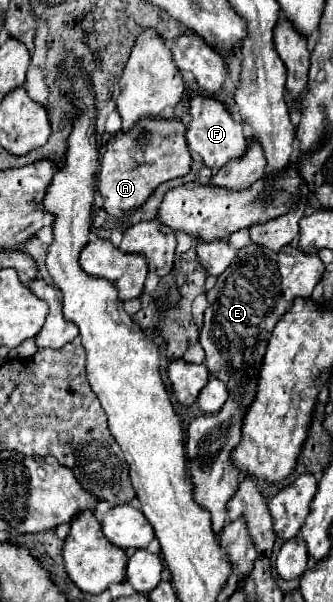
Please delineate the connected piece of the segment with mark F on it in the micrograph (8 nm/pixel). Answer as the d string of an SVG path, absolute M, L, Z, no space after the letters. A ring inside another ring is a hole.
M192 95L190 97L190 115L192 115L192 121L186 131L186 141L188 141L190 151L198 153L204 159L206 167L210 167L212 171L218 171L224 165L228 165L230 161L240 159L246 153L248 141L244 135L244 125L236 123L220 101L212 99L212 97Z

